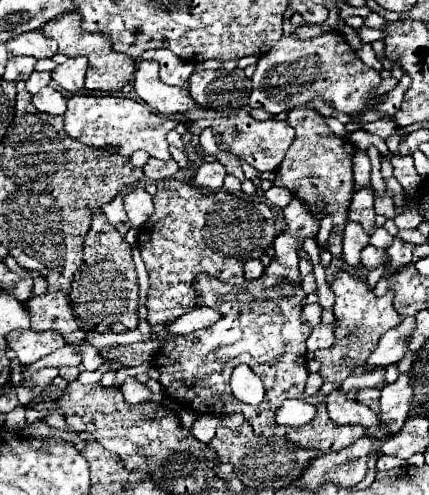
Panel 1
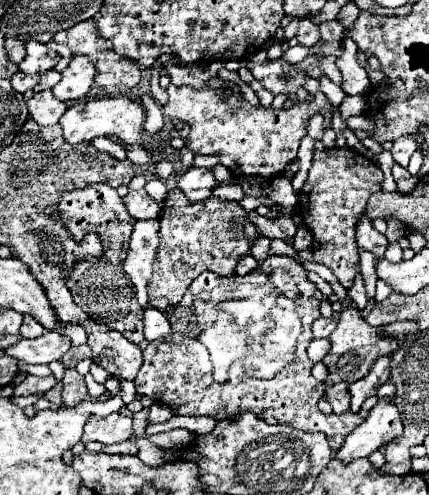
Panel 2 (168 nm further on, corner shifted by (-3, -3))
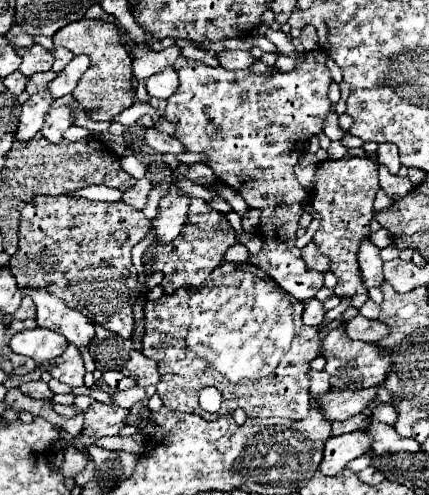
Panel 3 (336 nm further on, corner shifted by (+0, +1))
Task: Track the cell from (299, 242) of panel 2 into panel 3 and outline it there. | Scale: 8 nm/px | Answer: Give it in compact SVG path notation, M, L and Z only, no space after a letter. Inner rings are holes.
M310 242L308 246L302 248L302 260L304 260L306 266L312 268L312 270L318 270L318 272L328 272L328 270L330 270L330 266L328 266L328 262L326 262L326 256L322 256L322 254L318 252L318 248L314 246L314 242Z

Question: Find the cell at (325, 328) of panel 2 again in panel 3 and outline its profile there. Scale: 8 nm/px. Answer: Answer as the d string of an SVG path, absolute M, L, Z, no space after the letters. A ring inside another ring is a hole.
M310 300L306 302L306 310L302 314L302 322L306 322L308 326L318 326L324 320L324 308L318 300Z

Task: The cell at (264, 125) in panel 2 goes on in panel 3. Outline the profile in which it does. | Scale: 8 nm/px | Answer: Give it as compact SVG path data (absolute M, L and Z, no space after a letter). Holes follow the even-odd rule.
M310 52L304 54L304 60L296 64L296 70L284 74L280 70L272 74L254 74L252 70L226 70L212 68L198 60L184 60L178 68L178 90L166 100L166 118L168 122L178 124L174 138L178 138L188 152L202 152L208 156L208 166L214 170L216 178L240 192L250 208L260 210L260 236L264 240L264 250L258 256L250 256L248 262L260 266L272 280L276 280L286 292L298 300L310 300L322 288L324 276L316 270L310 270L302 258L300 248L296 248L296 230L298 218L302 214L302 202L306 190L298 184L294 176L294 164L300 154L304 154L308 140L324 130L326 116L332 108L328 100L328 86L332 82L330 72L324 64L318 64Z

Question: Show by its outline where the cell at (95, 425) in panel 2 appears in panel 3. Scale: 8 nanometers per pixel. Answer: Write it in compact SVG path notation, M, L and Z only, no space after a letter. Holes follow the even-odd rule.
M96 402L96 406L90 408L90 412L84 414L84 436L116 436L120 434L122 426L126 424L128 410L118 408L118 406L106 406Z

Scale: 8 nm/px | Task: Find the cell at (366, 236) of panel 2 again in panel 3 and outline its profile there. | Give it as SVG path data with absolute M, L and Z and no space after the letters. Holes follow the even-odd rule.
M364 238L362 244L360 244L358 264L360 264L360 270L362 270L362 280L366 282L366 288L380 286L384 282L380 248L376 244L372 244L370 238Z

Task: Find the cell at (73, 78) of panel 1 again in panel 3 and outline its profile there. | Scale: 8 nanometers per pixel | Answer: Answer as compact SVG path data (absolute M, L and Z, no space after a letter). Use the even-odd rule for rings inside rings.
M74 56L72 62L48 84L50 94L54 94L54 98L70 94L76 88L76 84L82 78L82 74L88 70L88 64L90 64L90 58Z

